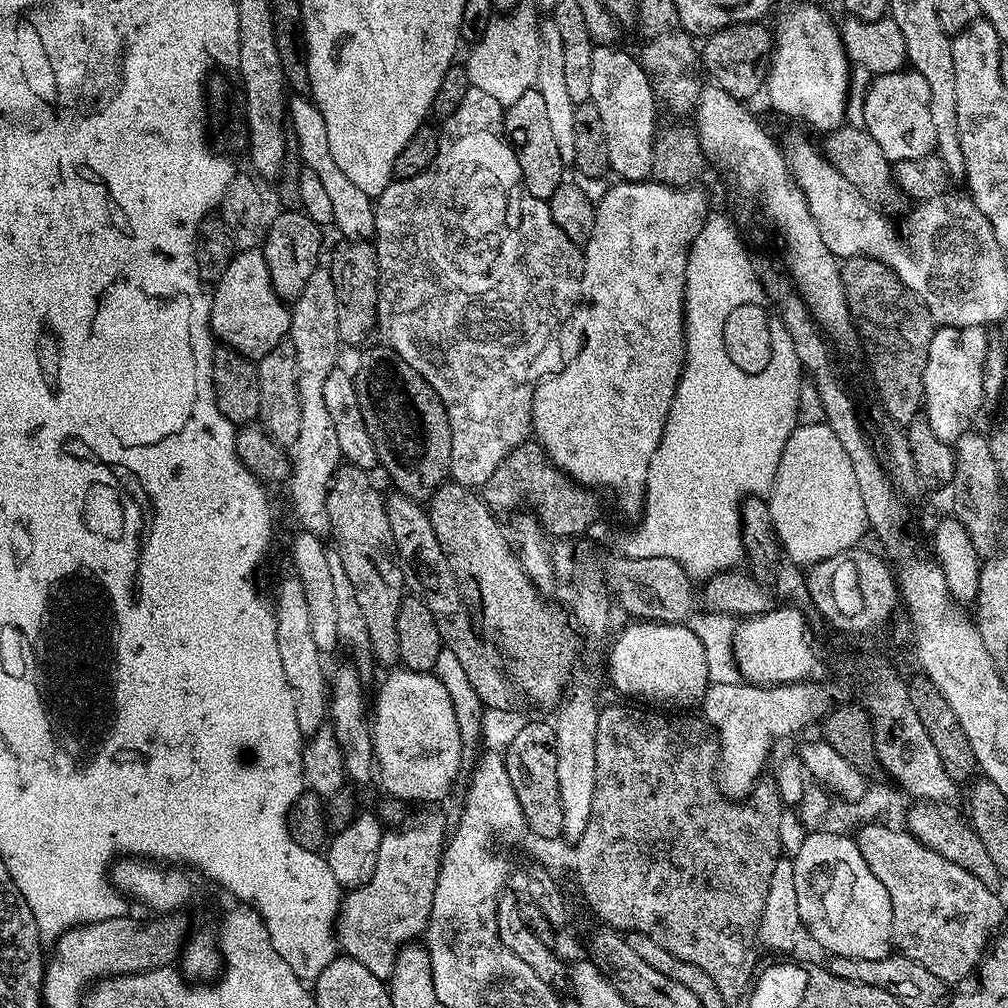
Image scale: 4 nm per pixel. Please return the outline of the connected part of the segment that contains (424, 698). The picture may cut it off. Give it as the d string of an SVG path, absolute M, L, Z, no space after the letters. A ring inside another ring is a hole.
M405 668L393 669L392 673L380 684L380 689L376 692L376 706L374 708L374 718L370 720L370 731L372 733L372 755L374 757L374 768L380 772L380 784L396 800L440 800L452 788L452 783L456 780L456 775L460 772L460 759L466 756L466 750L462 746L462 738L458 734L458 718L454 712L448 712L444 704L450 704L450 696L445 690L441 680L432 672L414 672Z

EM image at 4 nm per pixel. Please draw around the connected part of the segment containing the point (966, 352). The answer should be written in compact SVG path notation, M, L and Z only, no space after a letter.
M978 326L937 327L934 338L930 338L930 354L926 354L926 370L924 371L924 399L922 401L922 416L928 421L930 430L942 438L942 442L952 444L972 420L972 415L980 408L980 403L986 400L984 395L984 363L990 347L987 331Z

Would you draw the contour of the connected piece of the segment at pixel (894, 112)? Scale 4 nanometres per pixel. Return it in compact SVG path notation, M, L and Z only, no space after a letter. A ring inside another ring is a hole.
M911 70L877 75L864 99L863 127L874 138L874 142L882 146L882 154L886 154L889 161L918 159L935 153L936 131L934 122L930 119L930 86L926 86L926 78L922 78L922 74Z

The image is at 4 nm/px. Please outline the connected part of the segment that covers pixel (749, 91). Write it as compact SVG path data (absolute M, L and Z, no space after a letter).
M763 23L731 24L729 28L721 28L719 32L712 33L702 44L702 68L705 73L713 76L715 87L726 90L735 100L748 102L751 96L756 96L766 84L766 77L774 51L774 36L771 31L764 29Z

